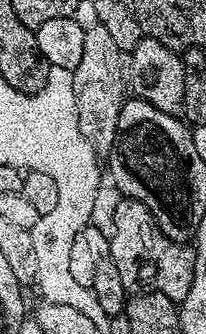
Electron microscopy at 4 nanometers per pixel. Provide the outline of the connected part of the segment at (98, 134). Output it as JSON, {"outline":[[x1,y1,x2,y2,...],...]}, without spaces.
{"outline":[[92,24,85,29,82,60,78,60,72,76,77,124,97,151,107,152,112,149,112,141,116,138,118,112,126,101,126,66,122,61,122,51,118,44,114,44,114,36,110,36,104,26]]}

